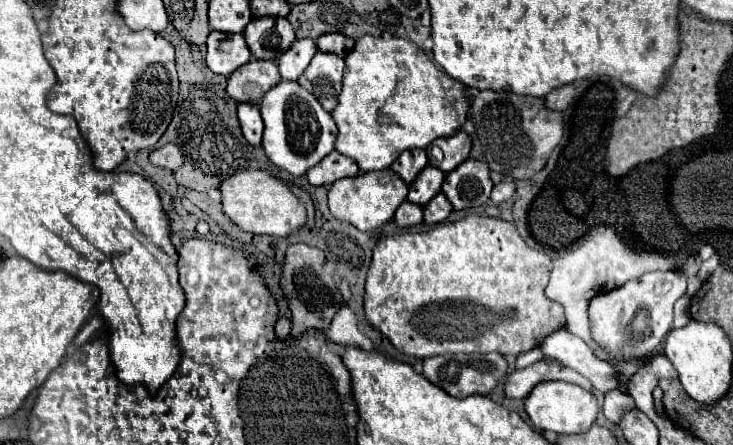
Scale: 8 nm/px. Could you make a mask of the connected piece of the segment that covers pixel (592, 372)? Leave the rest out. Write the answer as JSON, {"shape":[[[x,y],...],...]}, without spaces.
{"shape":[[[559,329],[559,331],[551,333],[543,341],[541,351],[545,357],[555,359],[555,361],[575,369],[583,377],[587,377],[591,381],[591,385],[595,389],[599,389],[601,393],[607,393],[607,391],[613,391],[619,387],[615,369],[607,361],[597,359],[593,355],[593,351],[585,345],[585,341],[571,335],[567,329]]]}

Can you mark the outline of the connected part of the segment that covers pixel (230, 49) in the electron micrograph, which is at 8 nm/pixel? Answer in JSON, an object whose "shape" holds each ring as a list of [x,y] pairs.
{"shape":[[[211,31],[207,37],[207,65],[213,73],[229,77],[251,59],[251,51],[241,33],[227,35]]]}

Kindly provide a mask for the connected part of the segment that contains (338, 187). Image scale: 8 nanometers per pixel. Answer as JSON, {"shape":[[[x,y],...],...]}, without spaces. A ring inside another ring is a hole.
{"shape":[[[381,169],[375,173],[359,173],[355,177],[345,177],[341,181],[335,181],[329,187],[329,209],[333,217],[349,221],[361,231],[373,231],[395,215],[397,207],[407,199],[407,191],[409,187],[391,169]]]}

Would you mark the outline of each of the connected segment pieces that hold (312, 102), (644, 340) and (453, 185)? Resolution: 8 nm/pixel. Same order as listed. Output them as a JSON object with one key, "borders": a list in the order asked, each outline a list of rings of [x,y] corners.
{"borders":[[[[279,81],[277,87],[271,87],[271,91],[267,91],[259,109],[265,125],[261,145],[267,157],[291,175],[305,175],[309,167],[317,165],[325,155],[333,151],[337,127],[331,115],[321,107],[315,95],[303,89],[297,81]]],[[[651,271],[639,279],[627,281],[609,293],[601,293],[589,303],[589,321],[593,339],[617,359],[641,359],[651,353],[671,331],[673,305],[687,291],[683,271]]],[[[473,157],[465,159],[455,171],[449,171],[441,187],[441,191],[447,195],[453,209],[457,211],[485,205],[491,189],[493,189],[493,181],[489,177],[489,167]]]]}

